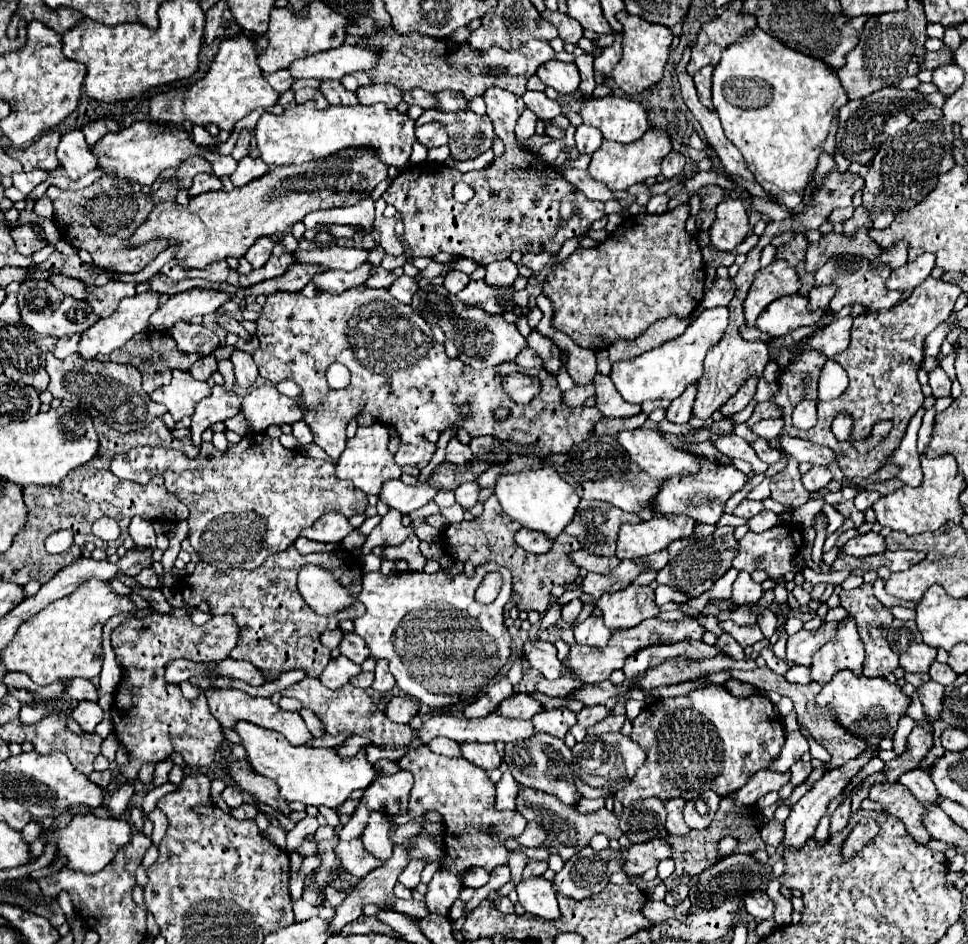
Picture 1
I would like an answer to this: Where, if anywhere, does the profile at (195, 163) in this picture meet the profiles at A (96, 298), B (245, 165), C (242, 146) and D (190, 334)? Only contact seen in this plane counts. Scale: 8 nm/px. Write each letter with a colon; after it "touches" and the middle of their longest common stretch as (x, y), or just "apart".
A: apart
B: apart
C: apart
D: apart

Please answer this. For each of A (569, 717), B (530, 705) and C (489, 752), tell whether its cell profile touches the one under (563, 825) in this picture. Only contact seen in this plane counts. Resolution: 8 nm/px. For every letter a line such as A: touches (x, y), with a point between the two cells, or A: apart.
A: apart
B: apart
C: apart

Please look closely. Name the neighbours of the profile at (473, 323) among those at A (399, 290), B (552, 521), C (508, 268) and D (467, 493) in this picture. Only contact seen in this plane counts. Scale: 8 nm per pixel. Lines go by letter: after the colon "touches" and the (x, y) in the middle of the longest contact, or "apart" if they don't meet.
A: touches (413, 295)
B: apart
C: apart
D: apart

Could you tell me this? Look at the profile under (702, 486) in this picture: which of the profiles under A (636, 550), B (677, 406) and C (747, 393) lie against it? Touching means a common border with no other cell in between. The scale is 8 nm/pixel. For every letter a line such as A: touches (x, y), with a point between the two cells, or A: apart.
A: touches (681, 513)
B: apart
C: apart

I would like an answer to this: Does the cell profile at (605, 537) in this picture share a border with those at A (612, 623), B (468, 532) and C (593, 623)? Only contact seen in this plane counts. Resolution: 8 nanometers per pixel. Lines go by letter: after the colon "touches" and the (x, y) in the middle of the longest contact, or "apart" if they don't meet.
A: apart
B: touches (574, 537)
C: apart

